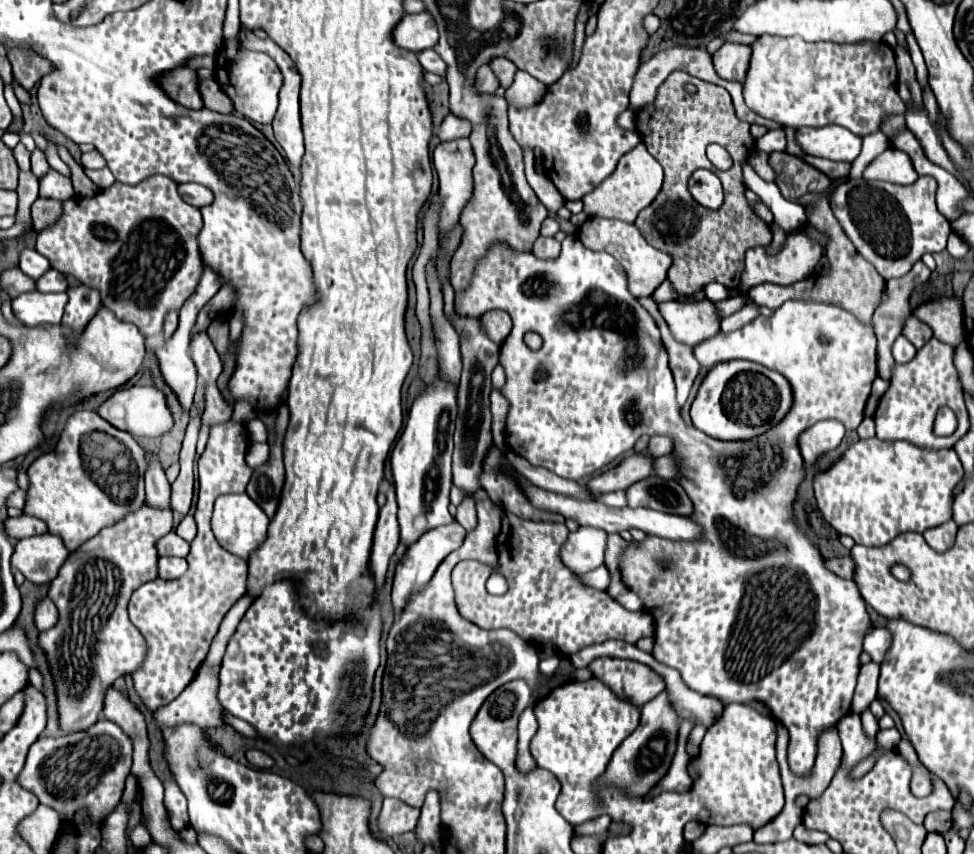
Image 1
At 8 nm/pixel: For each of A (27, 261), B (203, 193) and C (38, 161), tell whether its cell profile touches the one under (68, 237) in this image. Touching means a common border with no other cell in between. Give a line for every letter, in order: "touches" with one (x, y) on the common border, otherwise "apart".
A: touches (44, 256)
B: touches (185, 200)
C: apart

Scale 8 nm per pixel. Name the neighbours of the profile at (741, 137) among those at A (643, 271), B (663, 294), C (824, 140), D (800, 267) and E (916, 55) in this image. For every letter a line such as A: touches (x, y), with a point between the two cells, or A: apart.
A: touches (655, 247)
B: touches (673, 286)
C: apart
D: touches (744, 262)
E: apart

